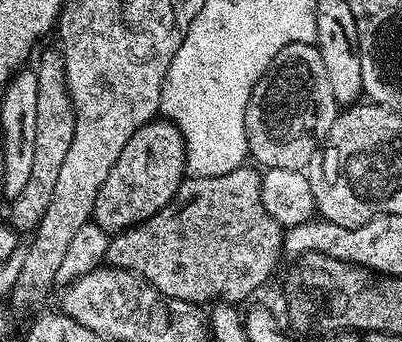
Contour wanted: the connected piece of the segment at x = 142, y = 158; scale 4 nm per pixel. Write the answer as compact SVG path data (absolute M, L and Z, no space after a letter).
M154 118L139 130L135 130L135 134L131 134L127 146L123 146L123 154L115 158L115 166L111 166L95 198L92 223L98 224L104 232L110 234L124 232L126 228L134 228L137 224L143 224L156 212L163 210L163 206L173 201L173 195L179 190L181 181L186 179L186 176L183 134L179 134L179 130L171 121Z

